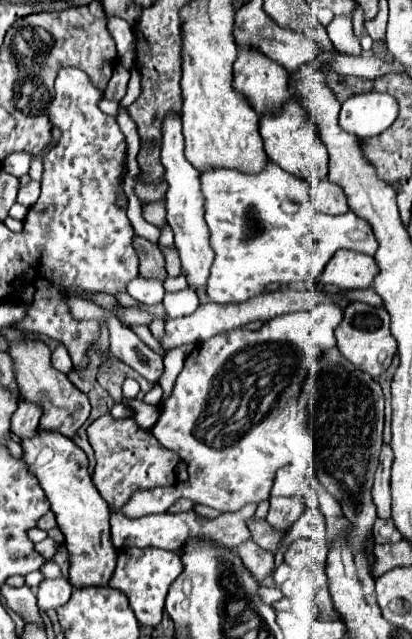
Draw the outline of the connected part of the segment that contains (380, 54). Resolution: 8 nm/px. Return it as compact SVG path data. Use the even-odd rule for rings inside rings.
M378 39L378 41L374 41L372 53L374 53L374 57L376 57L376 59L384 59L384 61L392 61L392 59L394 59L394 57L388 53L386 39Z

